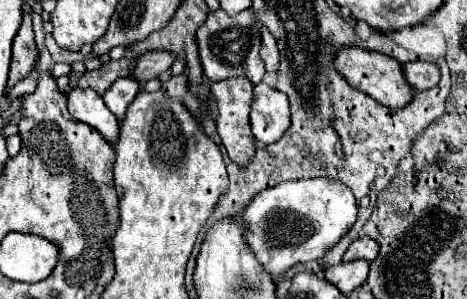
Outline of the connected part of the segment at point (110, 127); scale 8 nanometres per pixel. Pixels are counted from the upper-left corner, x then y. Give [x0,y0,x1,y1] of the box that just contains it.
[67,88,119,142]

